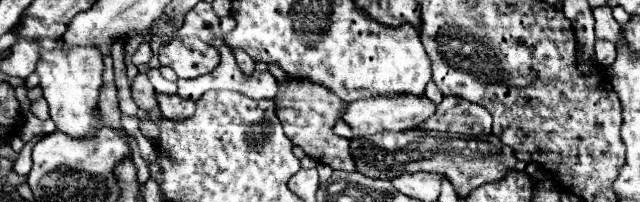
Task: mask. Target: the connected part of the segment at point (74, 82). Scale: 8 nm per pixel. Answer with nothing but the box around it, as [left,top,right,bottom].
[20,20,102,138]

